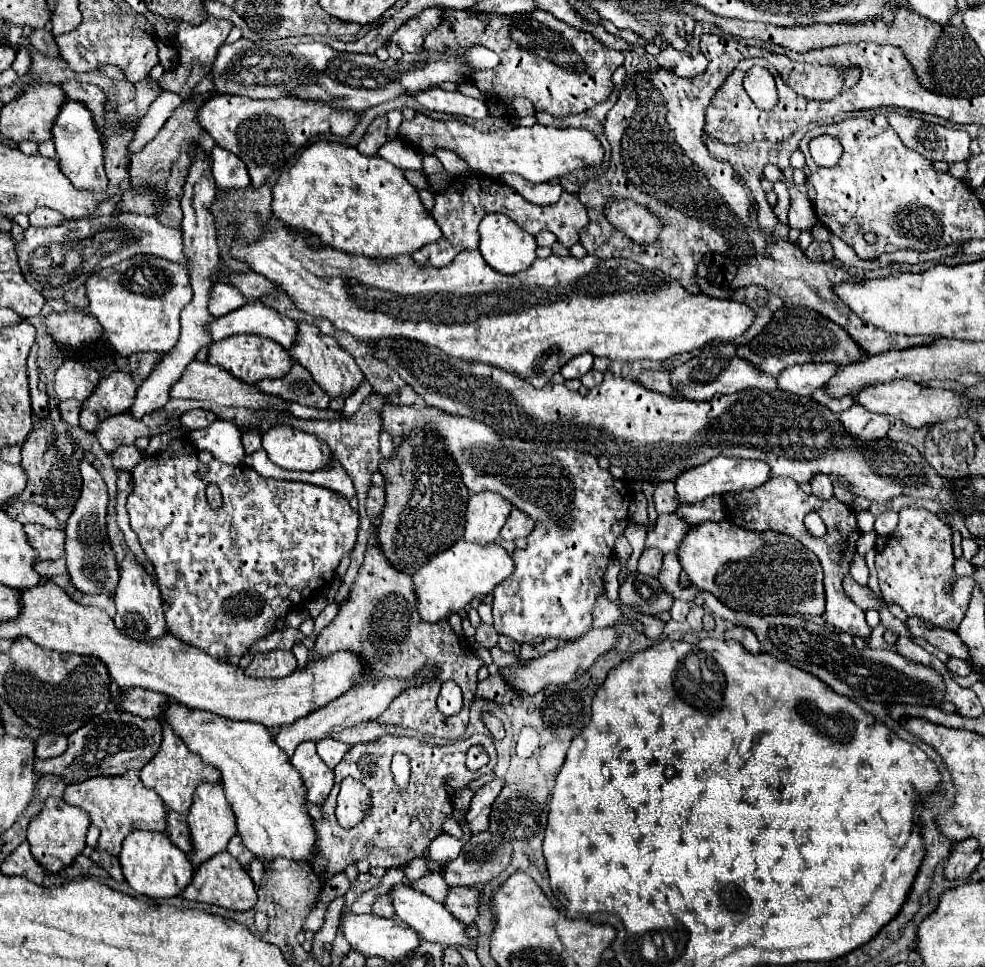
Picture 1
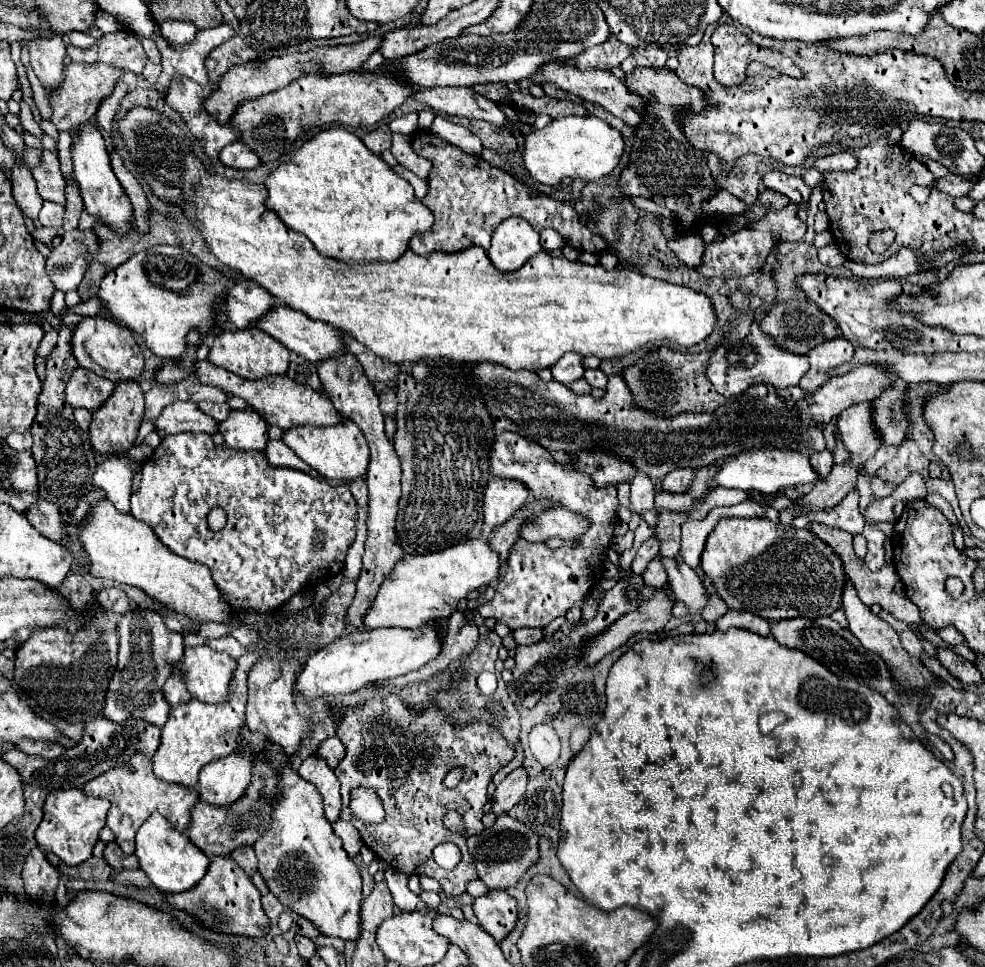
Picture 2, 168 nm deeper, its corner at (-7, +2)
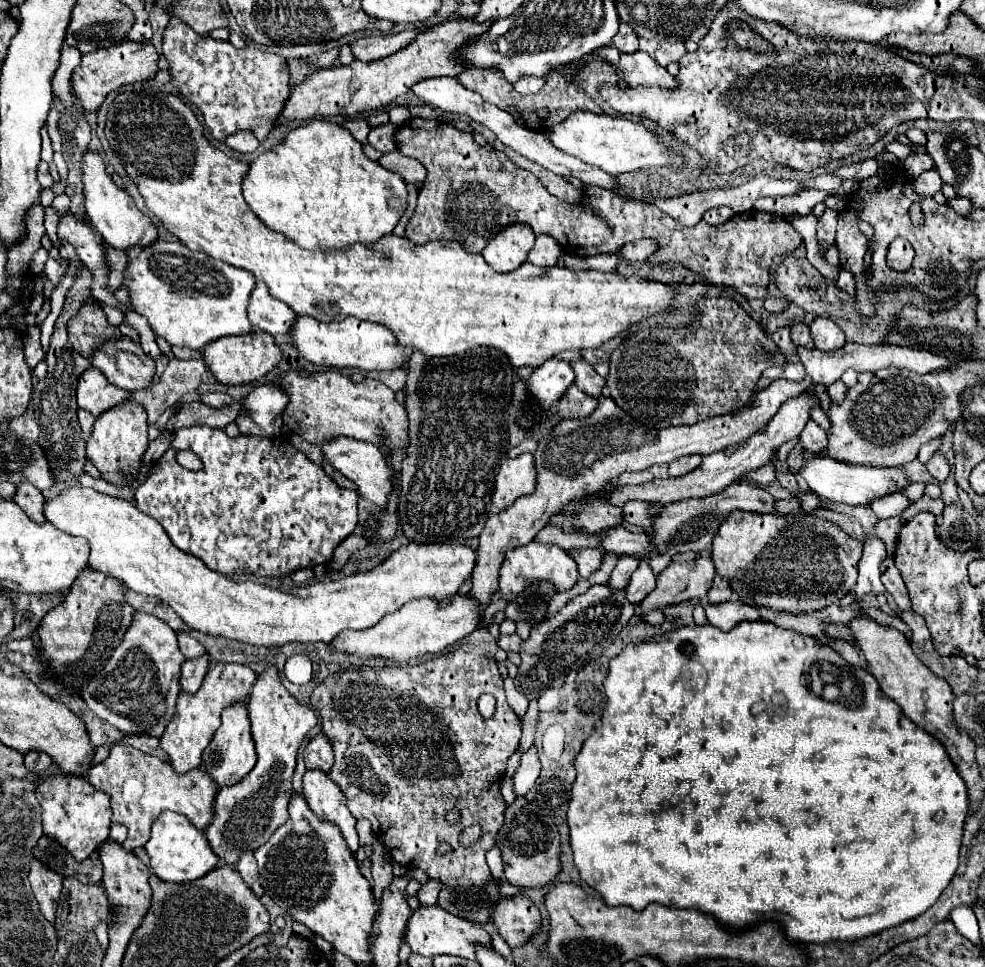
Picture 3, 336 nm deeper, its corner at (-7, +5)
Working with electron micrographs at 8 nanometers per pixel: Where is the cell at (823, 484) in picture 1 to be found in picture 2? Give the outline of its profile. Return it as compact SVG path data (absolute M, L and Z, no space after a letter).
M827 448L823 452L811 452L811 464L817 472L823 472L823 478L827 478L833 466L833 456Z

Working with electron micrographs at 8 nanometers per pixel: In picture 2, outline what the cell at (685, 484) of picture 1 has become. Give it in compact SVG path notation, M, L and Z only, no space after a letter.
M757 450L757 452L743 452L739 456L727 458L717 476L711 480L711 488L725 486L725 488L741 488L741 490L757 490L761 494L777 494L781 488L799 486L799 484L815 484L821 476L813 470L809 456L799 450Z

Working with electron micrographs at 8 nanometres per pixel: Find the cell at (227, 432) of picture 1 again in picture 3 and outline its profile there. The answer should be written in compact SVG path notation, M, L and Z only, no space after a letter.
M275 383L257 385L245 399L243 411L235 419L243 435L279 437L281 413L287 405L285 393Z

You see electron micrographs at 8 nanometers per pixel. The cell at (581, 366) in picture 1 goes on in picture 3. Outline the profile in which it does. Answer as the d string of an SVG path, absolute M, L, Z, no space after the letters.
M547 359L527 379L527 389L535 397L535 401L545 411L549 411L573 381L575 381L575 373L567 361Z

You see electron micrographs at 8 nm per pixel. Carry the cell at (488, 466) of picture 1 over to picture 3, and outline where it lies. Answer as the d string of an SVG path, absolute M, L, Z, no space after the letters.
M531 541L527 545L509 549L505 553L505 561L501 565L501 577L499 577L499 593L507 603L515 601L525 589L529 589L535 583L547 581L553 585L555 591L569 591L579 583L579 571L577 563L569 555L569 551L557 547L557 545L545 545L539 541Z

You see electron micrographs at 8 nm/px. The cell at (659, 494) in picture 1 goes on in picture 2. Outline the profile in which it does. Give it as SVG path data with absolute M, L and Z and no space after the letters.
M677 468L675 472L669 472L669 474L663 478L661 486L663 486L663 490L667 490L667 492L685 492L687 486L691 484L693 476L695 476L693 470L689 470L689 468Z

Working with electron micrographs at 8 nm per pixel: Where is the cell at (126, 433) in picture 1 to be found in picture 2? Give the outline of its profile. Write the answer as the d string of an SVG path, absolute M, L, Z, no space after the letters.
M173 402L165 406L161 416L155 420L155 426L159 436L169 436L179 432L215 434L219 422L201 412L195 402Z

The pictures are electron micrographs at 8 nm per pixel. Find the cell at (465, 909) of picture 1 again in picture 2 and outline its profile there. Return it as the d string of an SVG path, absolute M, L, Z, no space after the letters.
M491 890L487 896L477 898L473 910L483 930L487 930L497 942L503 942L509 936L519 918L517 902L505 890Z

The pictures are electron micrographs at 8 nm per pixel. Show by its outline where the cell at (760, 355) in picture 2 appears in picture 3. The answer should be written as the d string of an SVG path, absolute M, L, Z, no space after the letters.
M847 343L845 347L831 351L831 353L823 353L817 349L803 349L797 347L797 355L807 371L807 375L811 377L813 385L831 385L835 381L839 381L843 377L843 373L847 369L855 369L857 373L863 371L879 371L879 369L887 369L887 367L895 367L895 369L909 369L915 371L919 375L927 375L927 373L941 373L945 369L949 369L953 363L947 357L935 355L931 351L921 351L921 349L907 349L907 347L897 347L897 345L861 345L861 343Z

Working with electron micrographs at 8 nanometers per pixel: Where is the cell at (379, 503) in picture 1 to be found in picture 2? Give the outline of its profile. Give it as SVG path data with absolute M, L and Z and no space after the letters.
M355 480L355 482L349 482L349 490L353 494L353 498L357 500L357 504L361 508L367 506L367 484L365 480Z

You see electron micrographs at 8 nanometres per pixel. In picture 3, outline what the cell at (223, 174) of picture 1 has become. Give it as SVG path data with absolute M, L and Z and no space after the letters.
M241 131L237 135L229 135L225 139L225 145L231 147L233 151L237 151L237 153L253 153L259 147L259 141L253 137L253 133Z

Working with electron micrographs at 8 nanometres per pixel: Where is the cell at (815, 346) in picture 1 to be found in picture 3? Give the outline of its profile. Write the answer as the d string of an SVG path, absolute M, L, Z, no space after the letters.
M791 321L791 339L793 339L793 343L799 345L799 347L814 348L809 325L805 325L803 321Z

